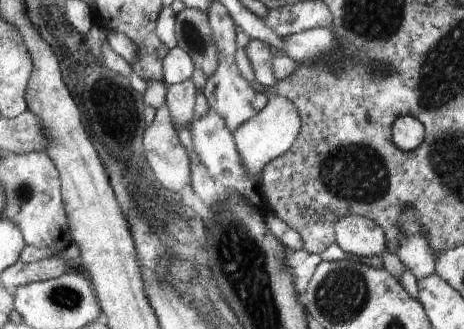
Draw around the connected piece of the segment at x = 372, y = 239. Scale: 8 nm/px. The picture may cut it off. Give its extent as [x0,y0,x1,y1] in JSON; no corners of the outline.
[334,215,387,257]

